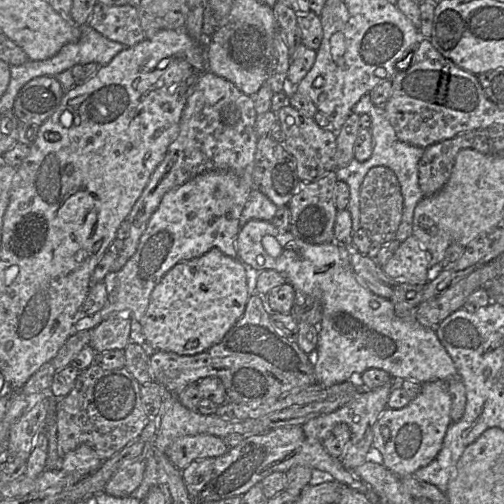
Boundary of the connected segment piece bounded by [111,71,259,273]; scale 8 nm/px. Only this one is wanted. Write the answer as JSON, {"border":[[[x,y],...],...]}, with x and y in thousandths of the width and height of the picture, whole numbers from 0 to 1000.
{"border":[[[417,141],[395,155],[365,212],[353,272],[333,292],[325,317],[252,429],[256,468],[246,476],[220,542],[234,540],[270,500],[300,427],[331,381],[415,339],[462,341],[502,371],[500,327],[514,276],[506,252],[510,228],[504,190],[482,185],[460,163]]]}

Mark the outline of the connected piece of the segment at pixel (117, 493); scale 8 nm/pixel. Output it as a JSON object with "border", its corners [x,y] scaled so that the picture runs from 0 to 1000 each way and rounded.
{"border":[[[282,903],[248,921],[218,948],[206,976],[228,986],[264,984],[284,952],[288,923]]]}

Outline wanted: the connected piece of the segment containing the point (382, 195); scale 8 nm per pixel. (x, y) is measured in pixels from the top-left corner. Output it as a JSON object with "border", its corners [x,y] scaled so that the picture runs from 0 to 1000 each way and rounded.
{"border":[[[764,329],[738,331],[714,371],[714,444],[734,478],[764,486],[784,474],[800,423],[800,391],[784,343]]]}

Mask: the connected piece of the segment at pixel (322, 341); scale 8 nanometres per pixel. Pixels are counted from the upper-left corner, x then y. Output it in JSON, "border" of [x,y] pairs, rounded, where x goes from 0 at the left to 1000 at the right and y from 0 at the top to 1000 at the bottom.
{"border":[[[492,438],[468,472],[472,514],[488,528],[516,540],[544,536],[560,544],[591,581],[591,587],[621,587],[635,595],[641,613],[633,643],[627,694],[613,702],[623,710],[625,760],[655,768],[710,750],[730,732],[768,738],[780,754],[821,754],[835,762],[857,756],[891,758],[909,750],[909,736],[871,677],[865,655],[835,645],[821,623],[788,627],[776,597],[738,581],[702,542],[685,486],[665,478],[621,486],[587,472],[575,458],[558,460],[538,440]]]}

